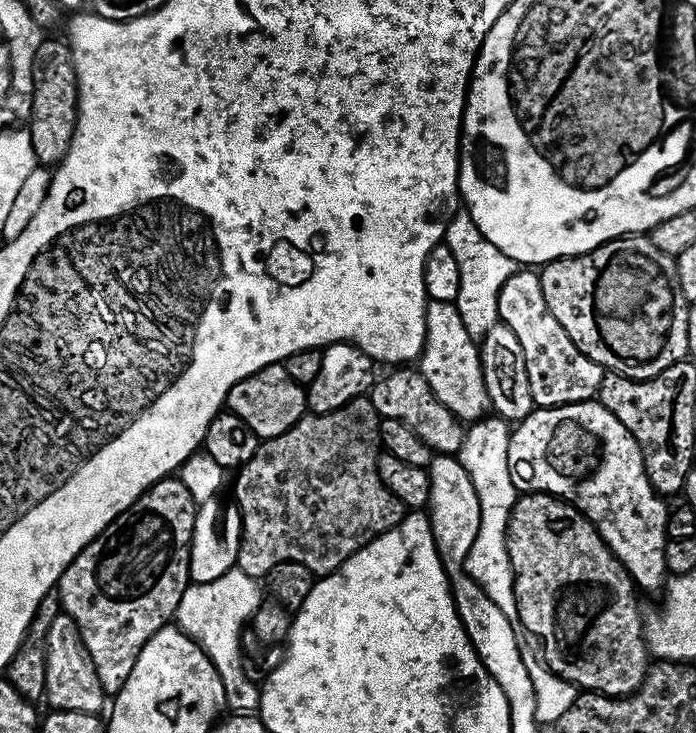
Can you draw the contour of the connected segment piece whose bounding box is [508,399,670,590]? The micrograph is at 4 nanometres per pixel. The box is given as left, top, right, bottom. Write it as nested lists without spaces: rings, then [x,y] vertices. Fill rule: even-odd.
[[[590,399],[577,404],[559,404],[557,408],[533,407],[532,413],[511,429],[508,465],[517,493],[545,492],[548,496],[567,500],[583,512],[600,531],[608,549],[624,563],[637,588],[651,590],[665,583],[664,542],[668,539],[669,505],[664,505],[667,503],[648,480],[638,442],[604,404]]]

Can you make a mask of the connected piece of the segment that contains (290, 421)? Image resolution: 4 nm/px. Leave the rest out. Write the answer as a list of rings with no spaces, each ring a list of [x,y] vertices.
[[[283,363],[271,364],[239,382],[228,391],[227,411],[233,412],[261,441],[282,435],[306,416],[306,392],[290,374],[286,374]]]

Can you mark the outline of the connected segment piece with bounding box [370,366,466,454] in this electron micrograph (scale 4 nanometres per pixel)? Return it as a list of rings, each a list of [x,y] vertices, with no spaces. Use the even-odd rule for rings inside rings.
[[[400,366],[395,370],[389,371],[385,380],[377,379],[370,389],[370,399],[372,409],[375,410],[377,417],[394,418],[406,422],[406,426],[410,426],[410,430],[414,430],[414,434],[418,434],[418,438],[422,438],[422,442],[426,442],[426,446],[432,448],[436,454],[456,454],[459,453],[460,447],[464,442],[465,425],[456,421],[456,412],[447,408],[438,397],[432,393],[432,388],[428,384],[426,377],[412,366]]]

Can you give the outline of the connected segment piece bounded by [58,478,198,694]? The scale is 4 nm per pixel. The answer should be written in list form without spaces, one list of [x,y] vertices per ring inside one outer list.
[[[165,478],[157,484],[152,484],[145,490],[123,514],[116,516],[107,524],[99,536],[95,536],[87,546],[70,562],[68,569],[60,576],[58,591],[60,593],[61,609],[80,628],[80,637],[84,640],[84,646],[88,650],[88,657],[94,662],[94,670],[98,674],[98,682],[102,682],[105,693],[115,694],[122,690],[126,678],[130,678],[130,670],[134,670],[134,662],[142,650],[142,646],[160,628],[165,627],[175,617],[176,607],[182,598],[182,594],[188,588],[190,577],[188,574],[188,562],[192,558],[192,535],[194,534],[194,522],[196,521],[197,501],[192,499],[190,490],[186,490],[184,483],[179,478]]]

